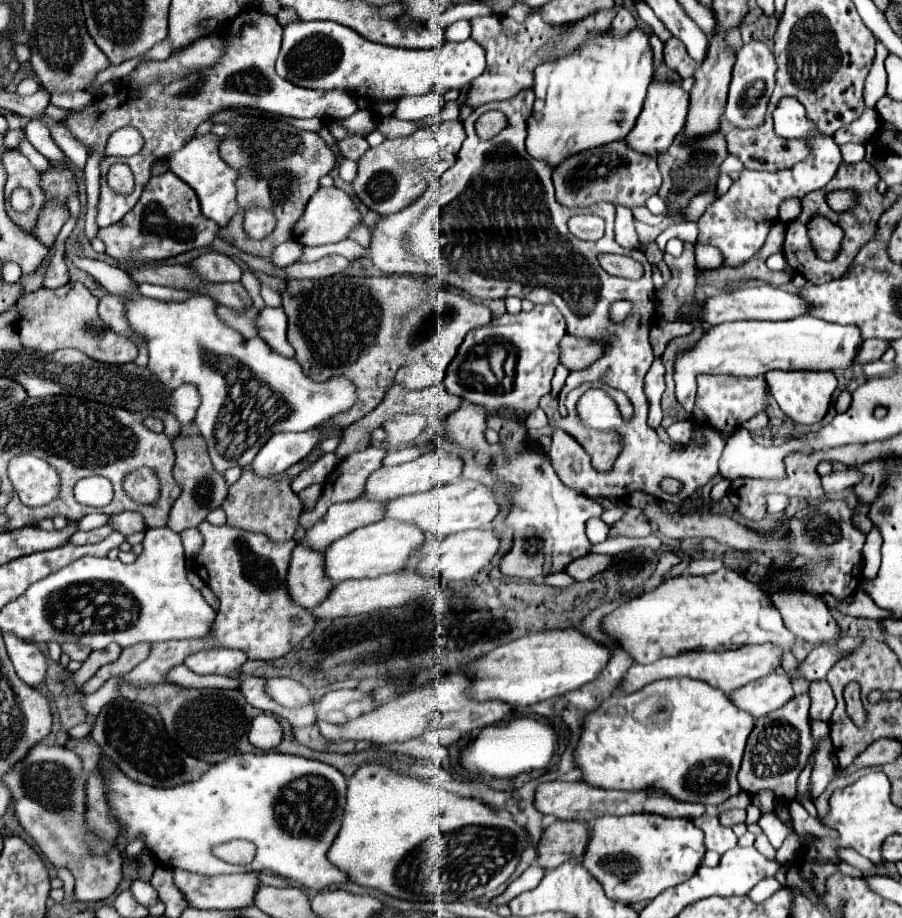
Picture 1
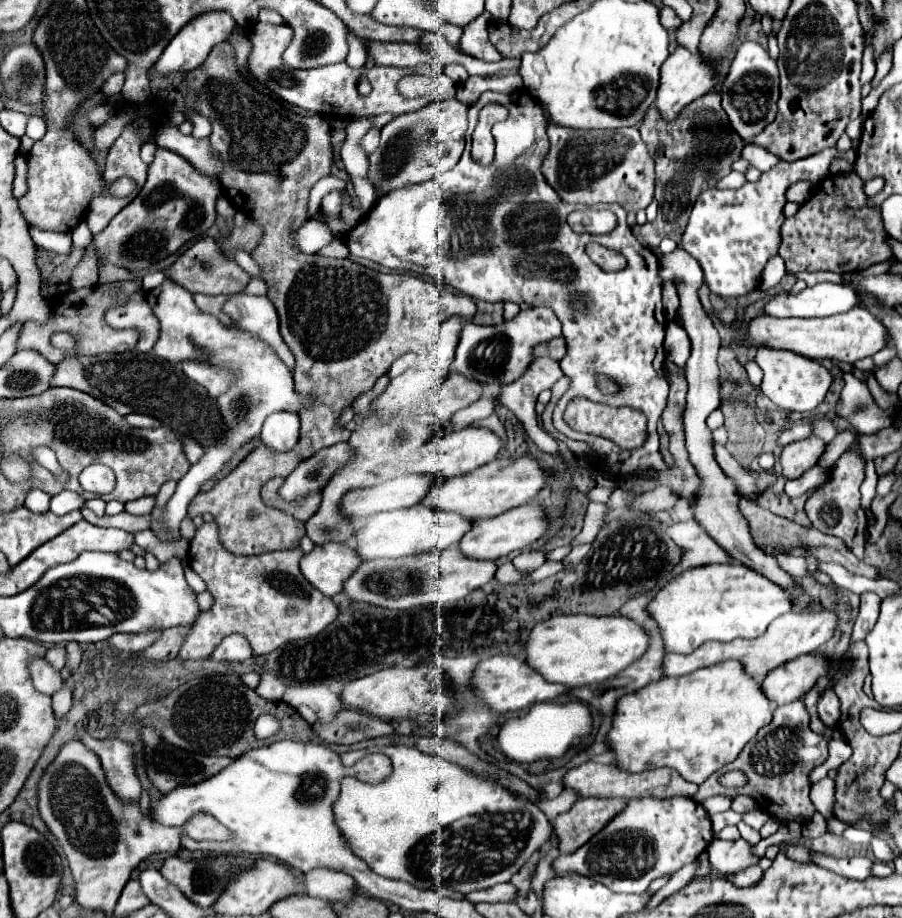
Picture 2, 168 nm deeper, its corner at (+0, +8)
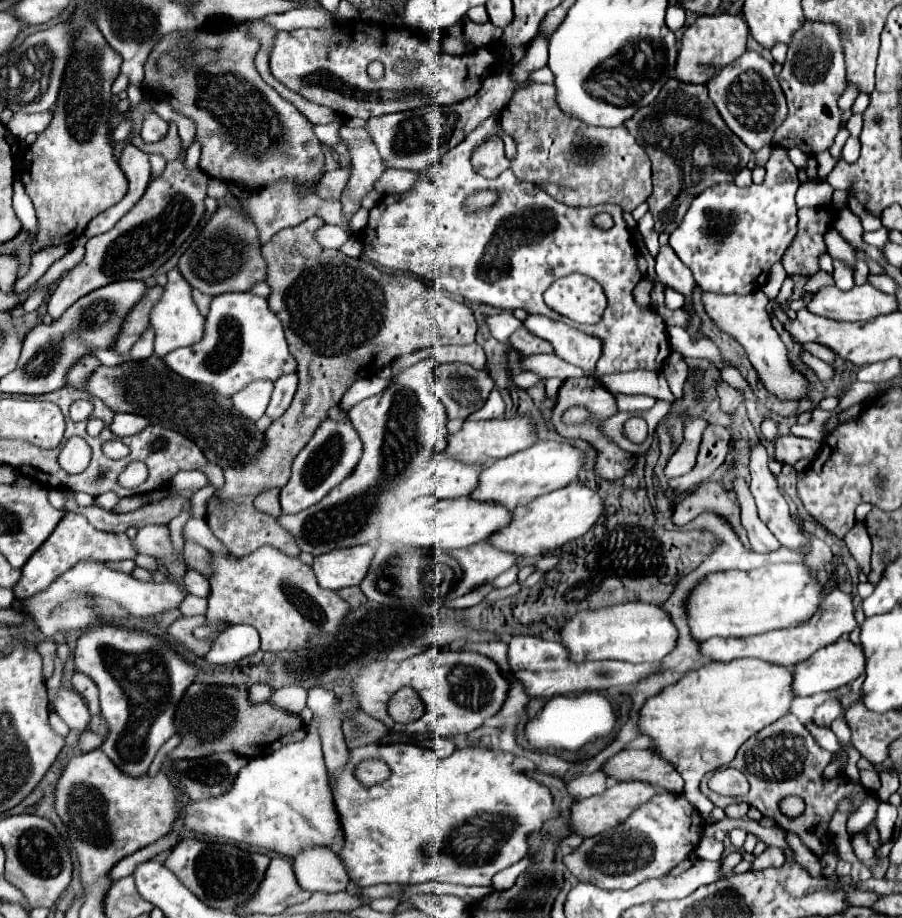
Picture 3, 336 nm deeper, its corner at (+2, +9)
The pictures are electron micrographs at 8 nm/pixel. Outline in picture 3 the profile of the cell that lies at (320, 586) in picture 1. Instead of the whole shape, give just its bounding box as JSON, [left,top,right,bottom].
[312,545,374,591]

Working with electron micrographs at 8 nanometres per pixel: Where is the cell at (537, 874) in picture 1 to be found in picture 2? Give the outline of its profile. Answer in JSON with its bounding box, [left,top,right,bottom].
[554,798,712,894]

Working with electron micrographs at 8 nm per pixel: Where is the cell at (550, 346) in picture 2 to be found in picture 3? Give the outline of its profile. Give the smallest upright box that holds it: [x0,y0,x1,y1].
[510,327,554,353]

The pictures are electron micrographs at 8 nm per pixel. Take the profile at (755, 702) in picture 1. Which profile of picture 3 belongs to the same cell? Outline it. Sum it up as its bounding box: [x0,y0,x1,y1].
[792,639,864,697]

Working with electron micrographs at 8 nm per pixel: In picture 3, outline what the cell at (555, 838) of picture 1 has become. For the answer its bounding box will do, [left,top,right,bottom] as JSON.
[570,781,654,837]

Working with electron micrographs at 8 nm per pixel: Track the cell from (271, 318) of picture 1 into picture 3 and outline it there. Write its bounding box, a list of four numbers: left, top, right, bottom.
[164,293,296,397]

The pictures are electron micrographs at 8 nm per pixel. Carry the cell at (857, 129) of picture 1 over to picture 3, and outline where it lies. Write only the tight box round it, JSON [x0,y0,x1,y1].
[842,137,860,163]

